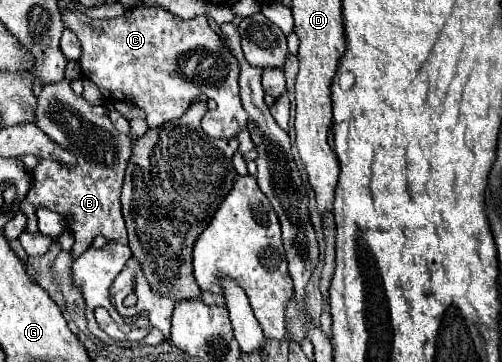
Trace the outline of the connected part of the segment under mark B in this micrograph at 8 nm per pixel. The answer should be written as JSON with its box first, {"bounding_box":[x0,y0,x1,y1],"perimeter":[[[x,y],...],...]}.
{"bounding_box":[20,80,132,258],"perimeter":[[[68,80],[42,88],[38,106],[34,110],[34,126],[38,126],[64,150],[70,150],[78,158],[78,164],[68,167],[56,161],[40,159],[38,165],[30,170],[30,188],[20,206],[22,214],[28,220],[26,230],[32,234],[38,232],[36,210],[42,206],[66,220],[76,240],[71,250],[74,258],[82,256],[96,236],[104,236],[110,242],[126,244],[120,188],[126,162],[132,154],[132,140],[114,130],[102,104],[90,104],[88,100],[84,100],[84,96],[74,94]]]}

